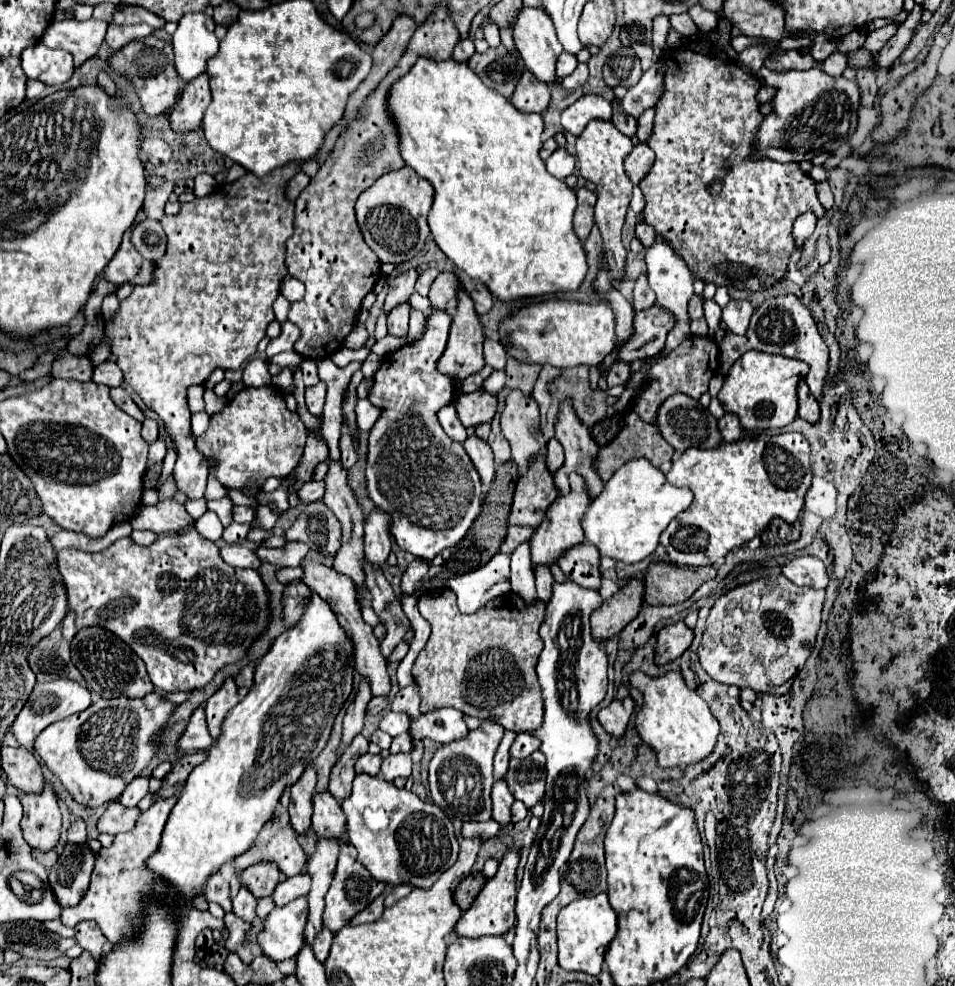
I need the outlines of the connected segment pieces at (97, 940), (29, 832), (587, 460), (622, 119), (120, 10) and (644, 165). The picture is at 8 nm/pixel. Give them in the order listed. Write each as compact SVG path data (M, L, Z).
M81 921L77 927L75 927L75 939L77 943L89 951L97 961L101 957L101 947L103 943L107 941L105 935L101 933L101 929L97 929L97 923L95 921Z
M45 781L41 793L21 793L19 799L23 805L21 829L25 841L29 841L33 849L53 849L59 843L61 831L59 799L53 785Z
M565 399L565 401L561 403L561 407L559 407L557 423L555 423L555 439L565 447L565 463L563 463L563 465L555 471L555 475L553 475L559 493L567 493L567 491L569 491L569 473L577 471L577 473L583 473L583 477L585 477L585 481L587 481L589 495L591 495L591 499L593 499L593 497L595 497L597 493L601 493L601 489L603 489L603 481L601 481L599 473L597 473L595 467L593 467L593 463L595 463L595 459L597 459L597 453L599 453L599 445L593 441L591 431L589 431L589 429L581 423L581 419L577 417L577 413L575 413L575 409L573 409L573 405L571 405L569 399Z
M613 101L613 123L621 133L629 137L633 137L637 131L637 121L633 121L633 117L625 117L625 113L617 113L617 101Z
M117 7L115 9L115 19L117 25L135 25L135 23L147 23L153 29L163 29L165 27L165 19L143 9L143 7Z
M639 143L631 151L631 155L625 159L625 171L627 171L629 179L633 181L633 185L639 185L641 179L649 173L653 159L655 159L655 153L651 151L651 147L647 143Z

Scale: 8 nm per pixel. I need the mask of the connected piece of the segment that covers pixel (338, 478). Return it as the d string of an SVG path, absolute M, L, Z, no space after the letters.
M329 461L329 471L325 475L325 497L323 501L329 505L329 509L333 509L333 513L337 515L337 519L343 525L343 543L341 549L335 557L333 569L339 569L339 573L345 573L347 577L353 577L353 581L357 581L357 587L361 589L365 585L365 571L361 569L361 555L363 555L363 523L365 523L365 515L361 511L361 507L357 505L357 499L351 491L351 487L347 485L347 469L341 465L341 461Z

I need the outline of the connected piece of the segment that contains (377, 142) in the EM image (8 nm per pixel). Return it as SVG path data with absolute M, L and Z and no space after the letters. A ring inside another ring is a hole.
M439 3L433 13L417 27L411 37L405 55L399 65L381 81L381 85L369 95L361 107L359 119L339 137L337 145L323 161L319 173L301 191L295 201L295 233L287 241L287 271L307 287L303 301L293 303L289 321L295 321L301 329L301 337L295 351L309 359L323 359L333 355L351 333L363 297L373 289L381 277L381 261L365 243L359 225L355 221L355 201L377 177L387 171L403 167L401 153L397 151L397 133L393 133L393 121L385 113L385 93L389 85L397 81L405 71L411 69L419 55L431 59L449 59L453 45L457 43L459 31L449 15L445 3Z

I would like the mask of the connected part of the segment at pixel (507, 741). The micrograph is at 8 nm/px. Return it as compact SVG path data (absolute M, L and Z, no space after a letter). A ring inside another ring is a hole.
M505 731L503 741L501 741L499 749L497 749L497 755L495 755L495 769L493 769L495 781L503 779L505 773L507 773L507 765L509 765L509 747L511 747L511 743L513 743L513 737L515 737L513 731Z

